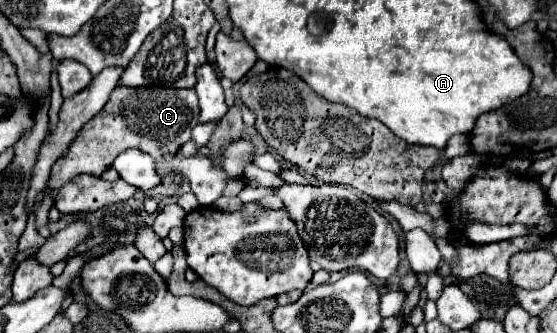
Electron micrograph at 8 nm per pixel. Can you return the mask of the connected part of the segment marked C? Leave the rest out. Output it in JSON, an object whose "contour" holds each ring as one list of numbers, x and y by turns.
{"contour":[[116,87,104,109,80,129,68,153,54,163,46,189,52,195,52,199,56,199,56,193,64,183,68,183,80,173,100,177,100,173,112,165,118,153,132,147,152,155,154,159,160,157,160,153,176,153,190,139,192,129,198,125,198,117,200,105,194,89]]}

